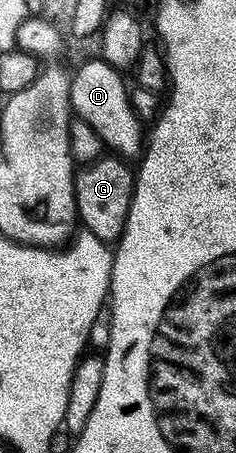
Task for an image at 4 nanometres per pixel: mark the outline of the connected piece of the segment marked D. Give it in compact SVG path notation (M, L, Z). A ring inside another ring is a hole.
M93 56L86 59L77 70L73 69L70 77L72 114L79 121L90 124L90 128L98 134L111 153L125 160L132 160L132 157L135 159L142 150L142 122L132 111L132 105L128 100L129 87L124 86L125 75L106 64L103 58Z

